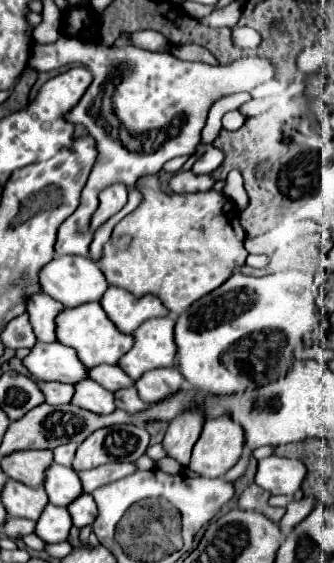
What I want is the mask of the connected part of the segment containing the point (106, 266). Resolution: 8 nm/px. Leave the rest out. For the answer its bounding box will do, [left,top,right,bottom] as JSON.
[100,176,248,316]

